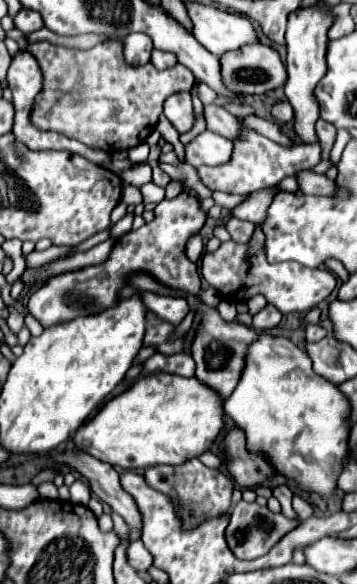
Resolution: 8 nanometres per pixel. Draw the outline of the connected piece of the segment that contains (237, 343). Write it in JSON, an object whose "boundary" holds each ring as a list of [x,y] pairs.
{"boundary":[[[145,274],[131,278],[129,284],[135,286],[135,288],[139,288],[139,290],[149,290],[149,292],[155,292],[155,294],[185,296],[185,298],[189,300],[189,306],[197,312],[197,318],[199,318],[199,328],[197,328],[195,340],[193,340],[193,344],[191,344],[191,356],[193,356],[193,360],[195,360],[195,364],[197,364],[195,378],[207,382],[207,386],[211,386],[217,394],[221,394],[223,398],[227,398],[227,396],[235,390],[235,386],[239,384],[241,374],[243,374],[243,368],[245,368],[247,350],[249,350],[251,342],[255,342],[255,340],[259,338],[259,334],[257,334],[253,328],[247,328],[247,326],[243,326],[243,324],[239,324],[239,322],[223,322],[217,310],[199,304],[195,296],[185,294],[185,292],[171,292],[171,290],[159,286],[153,278],[147,278]]]}

